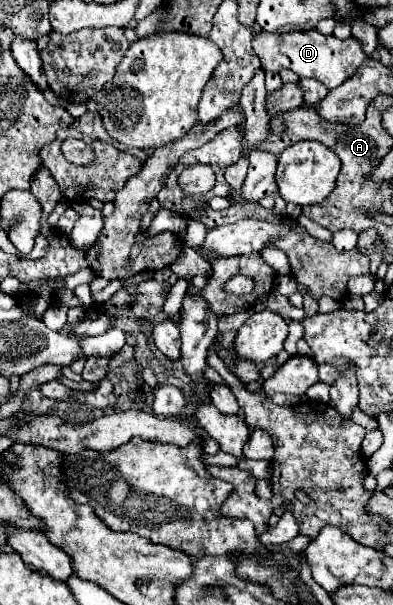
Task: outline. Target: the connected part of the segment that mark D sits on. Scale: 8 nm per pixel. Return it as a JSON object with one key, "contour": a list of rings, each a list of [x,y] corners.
{"contour":[[[317,30],[309,32],[285,32],[285,34],[267,34],[259,32],[253,38],[253,50],[261,60],[261,68],[265,72],[279,72],[283,68],[293,70],[299,78],[315,78],[325,84],[329,90],[343,84],[347,78],[357,72],[357,68],[369,58],[363,52],[361,40],[349,36],[345,40],[337,40],[333,34],[325,36]]]}

